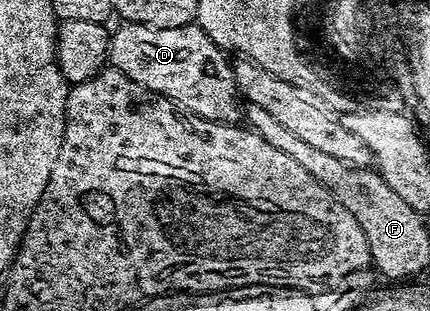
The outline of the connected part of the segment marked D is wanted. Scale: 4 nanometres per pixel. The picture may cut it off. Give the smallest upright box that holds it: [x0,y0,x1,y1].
[108,23,239,123]

